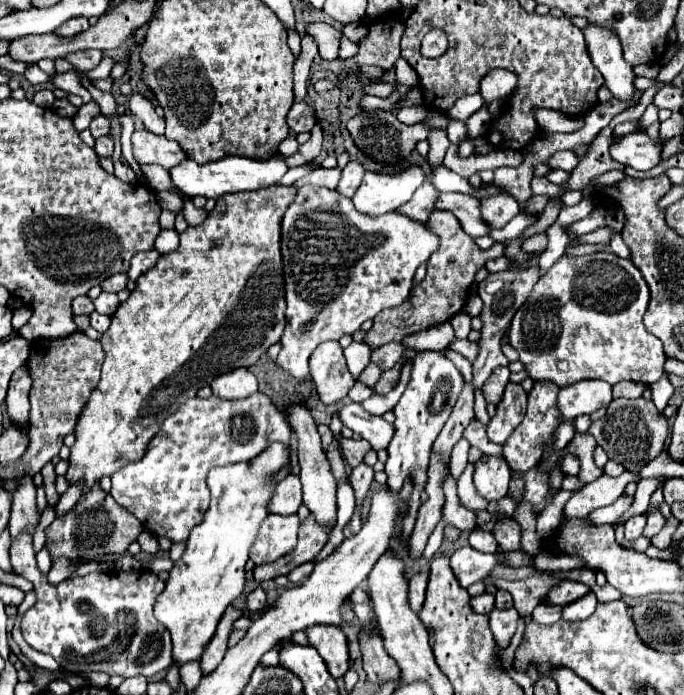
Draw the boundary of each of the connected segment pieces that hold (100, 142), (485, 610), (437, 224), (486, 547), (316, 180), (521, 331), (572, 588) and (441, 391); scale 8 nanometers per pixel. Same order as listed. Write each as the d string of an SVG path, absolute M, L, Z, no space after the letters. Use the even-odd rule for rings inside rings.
M102 136L96 139L95 152L99 156L109 156L112 155L114 151L114 142L109 136Z
M481 594L481 596L475 596L471 598L471 610L477 612L477 614L489 614L493 610L493 602L495 602L495 596L493 594Z
M437 210L431 212L427 226L441 240L437 252L431 254L431 258L429 258L427 276L421 284L417 284L411 290L411 296L399 308L391 308L391 310L379 312L379 316L375 316L373 328L367 332L367 336L363 340L371 350L375 350L387 342L401 342L405 336L417 334L417 332L427 330L437 324L443 324L443 322L451 320L455 314L459 314L467 304L469 278L475 278L477 270L487 260L499 258L499 250L503 250L503 244L495 242L487 252L481 252L477 248L475 240L467 236L463 232L463 228L459 228L459 220L455 220L453 212L437 212Z
M473 530L471 532L469 544L473 548L477 548L479 552L489 552L489 554L493 554L499 548L497 542L495 542L495 538L493 538L493 534L491 532L481 532L481 530Z
M338 167L326 169L326 168L319 168L311 174L308 174L299 180L297 180L294 185L297 188L301 188L306 184L311 184L314 186L325 186L329 189L335 189L339 180L341 178L341 169Z
M595 252L595 254L589 254L589 256L581 256L581 258L561 256L553 264L553 268L545 276L539 278L531 296L525 300L523 308L519 308L515 312L511 328L509 328L509 344L519 352L519 360L523 362L525 372L529 374L531 380L551 380L551 382L559 384L561 388L569 386L569 384L575 384L579 380L585 380L585 378L599 378L599 380L605 380L609 384L617 384L621 380L633 380L633 382L643 382L643 384L649 386L663 376L665 354L663 354L663 344L655 336L651 336L651 332L647 332L647 328L643 326L643 316L645 316L645 310L647 310L647 304L649 304L649 286L643 280L637 266L631 264L631 260L623 260L623 258L619 258L611 252Z
M565 580L565 582L561 582L557 588L553 588L553 590L549 592L549 596L545 598L545 602L551 600L551 604L563 604L563 606L565 606L565 604L571 604L571 602L579 600L579 598L585 596L587 592L591 592L589 586L585 586L585 584L581 584L581 582Z
M419 352L417 358L413 360L413 374L407 384L407 390L403 392L399 404L395 406L395 436L387 448L389 458L385 464L385 472L389 476L387 486L393 492L399 492L401 486L409 480L413 484L413 492L407 500L407 512L401 522L401 532L399 540L407 544L407 540L413 534L415 528L415 518L421 506L421 492L425 490L427 484L427 466L431 458L431 448L435 438L439 436L443 424L447 422L451 408L455 406L459 388L463 388L463 376L461 372L453 366L451 360L447 360L441 352Z

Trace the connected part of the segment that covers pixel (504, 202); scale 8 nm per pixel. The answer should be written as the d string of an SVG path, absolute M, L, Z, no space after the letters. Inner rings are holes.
M507 194L487 196L481 200L481 218L491 228L503 228L517 214L519 214L519 206Z

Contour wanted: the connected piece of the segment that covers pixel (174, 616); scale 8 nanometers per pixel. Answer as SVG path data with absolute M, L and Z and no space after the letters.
M271 444L259 460L253 460L253 466L231 464L209 472L207 484L211 490L211 506L205 520L191 530L187 550L175 562L167 586L155 602L155 618L171 632L173 662L177 666L201 660L225 608L243 592L247 554L255 542L259 524L267 518L267 504L277 484L271 474L287 462L289 448Z

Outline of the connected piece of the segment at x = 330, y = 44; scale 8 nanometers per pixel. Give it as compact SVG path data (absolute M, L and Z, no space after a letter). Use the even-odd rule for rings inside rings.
M317 22L307 26L307 32L315 36L315 42L319 44L319 54L325 60L335 60L339 56L339 46L341 46L341 32L335 30L329 24Z

